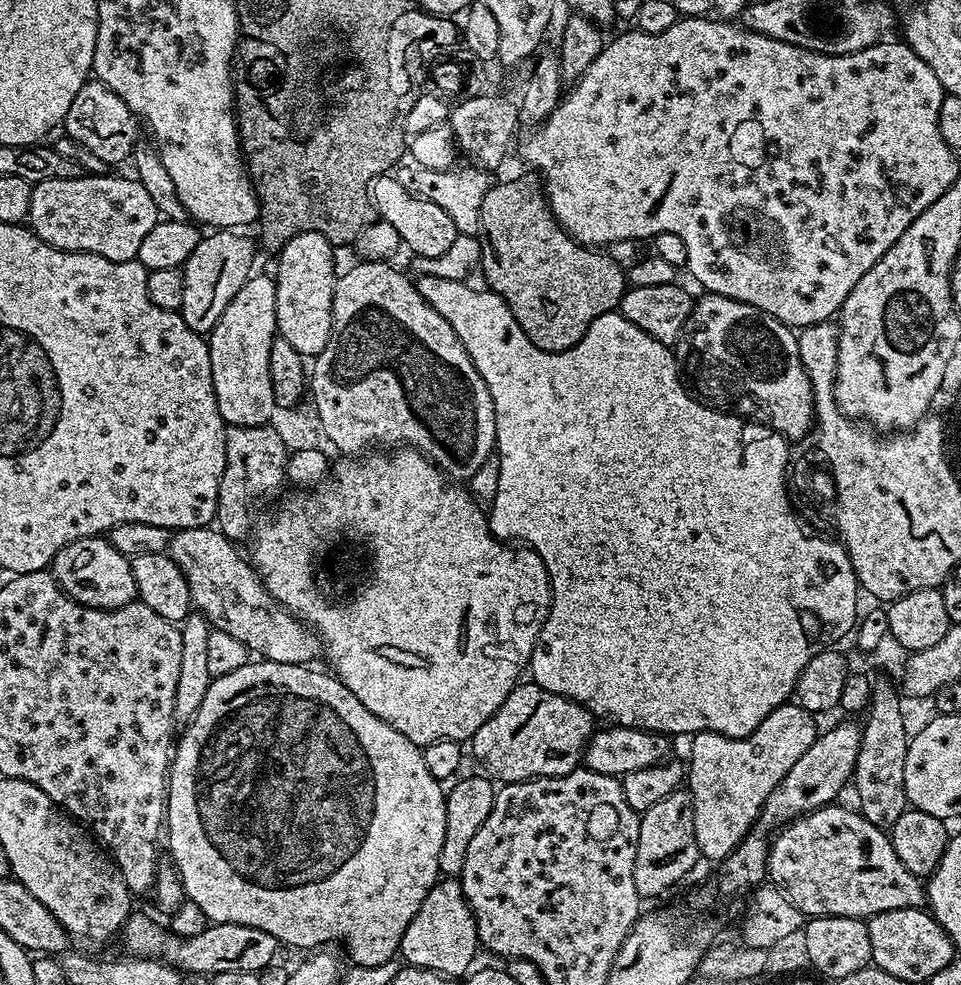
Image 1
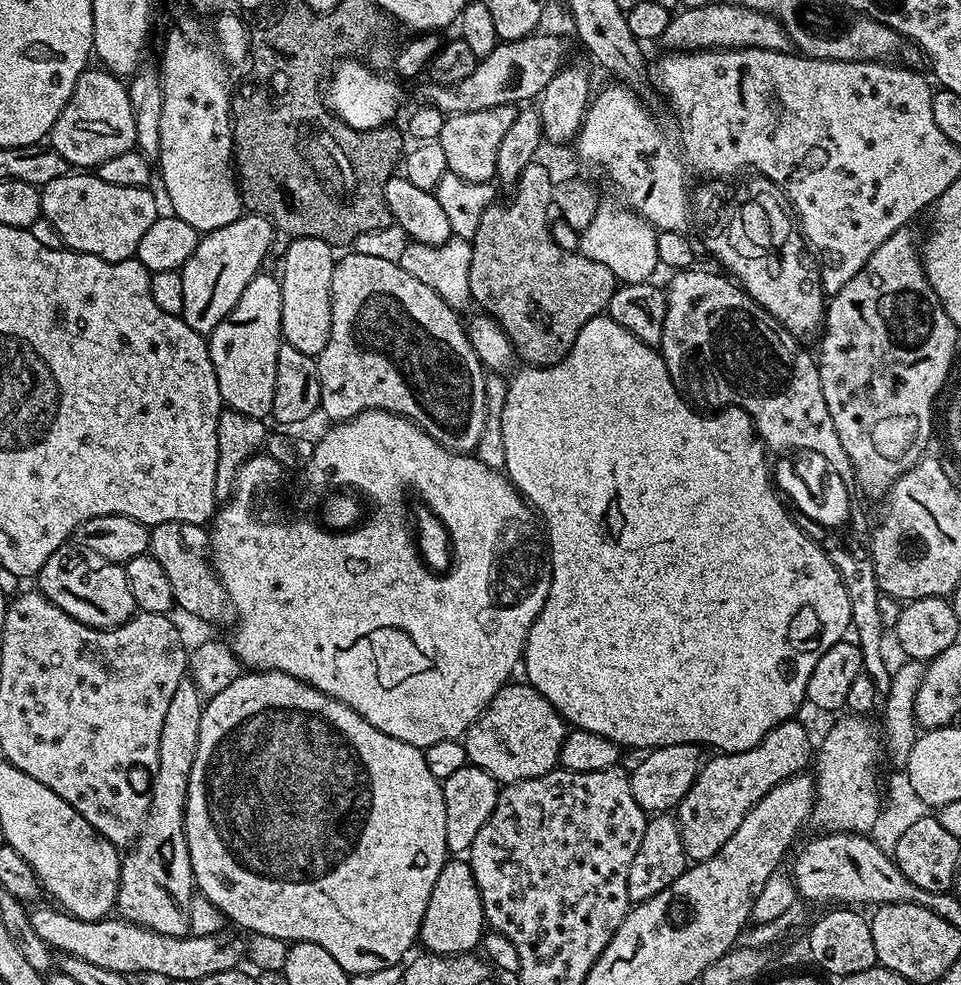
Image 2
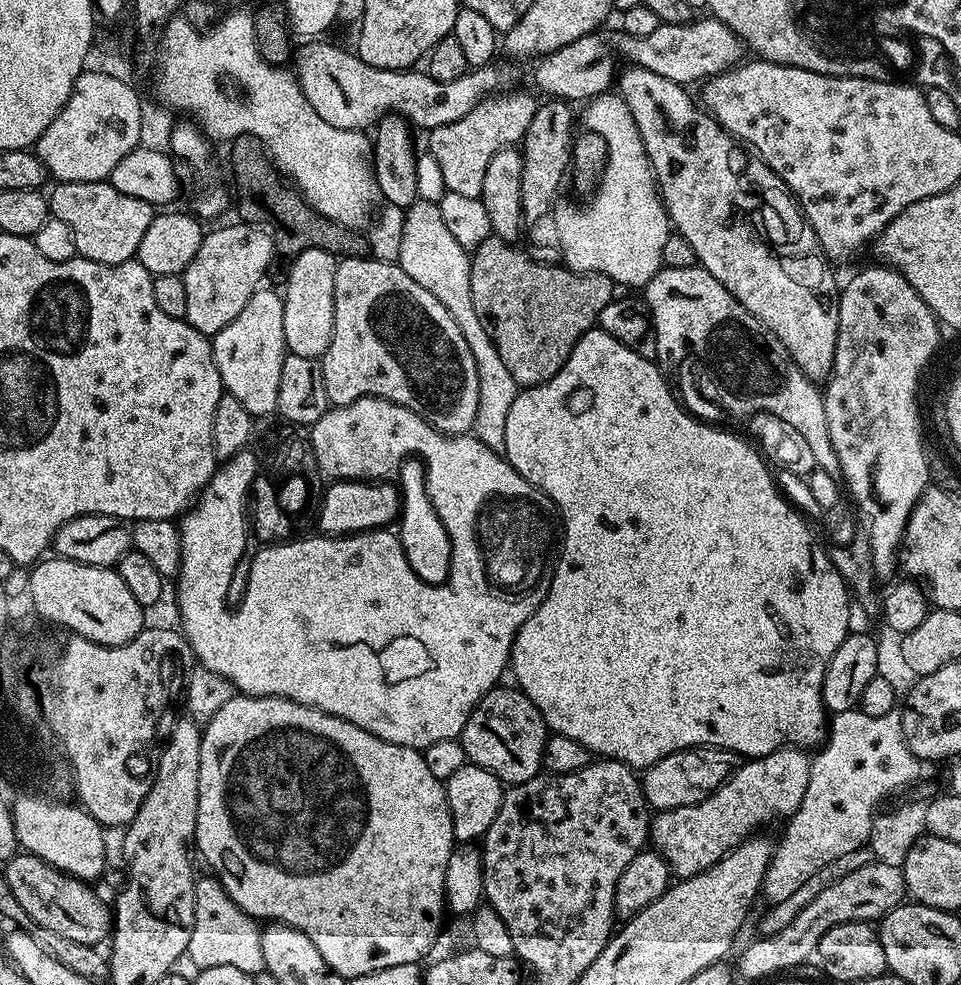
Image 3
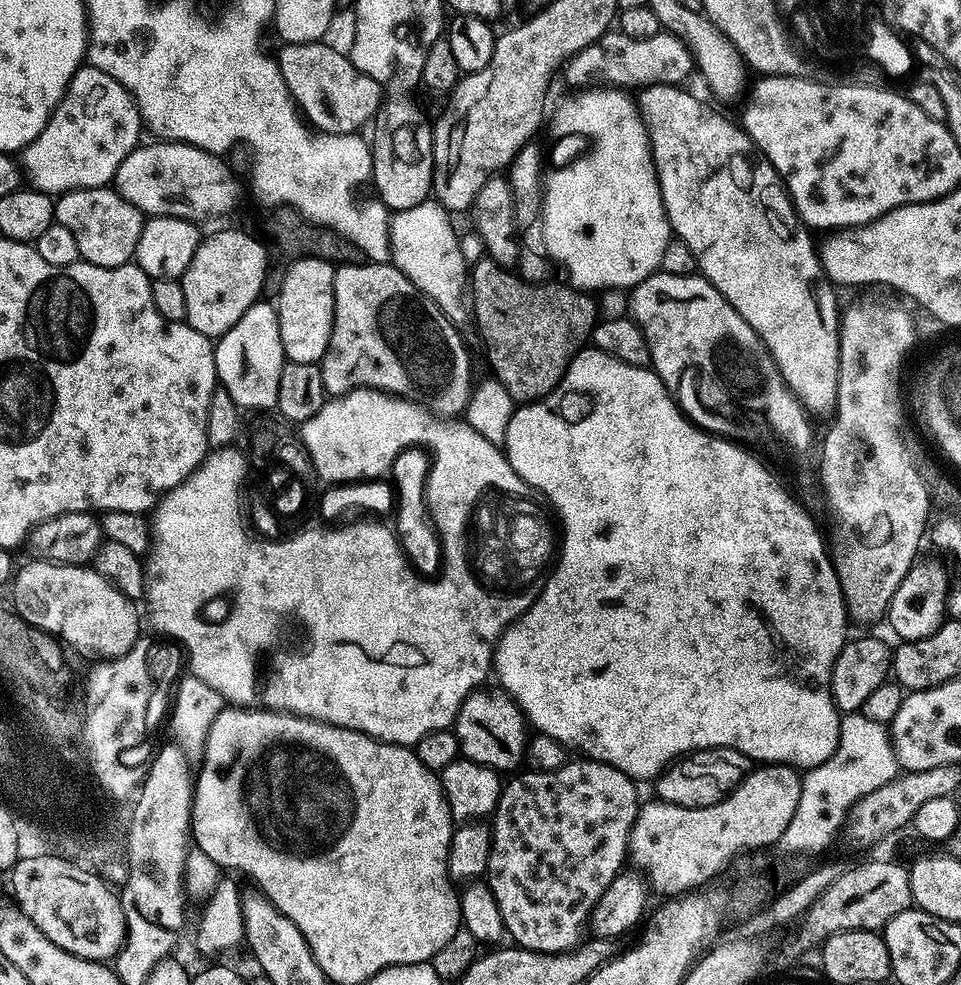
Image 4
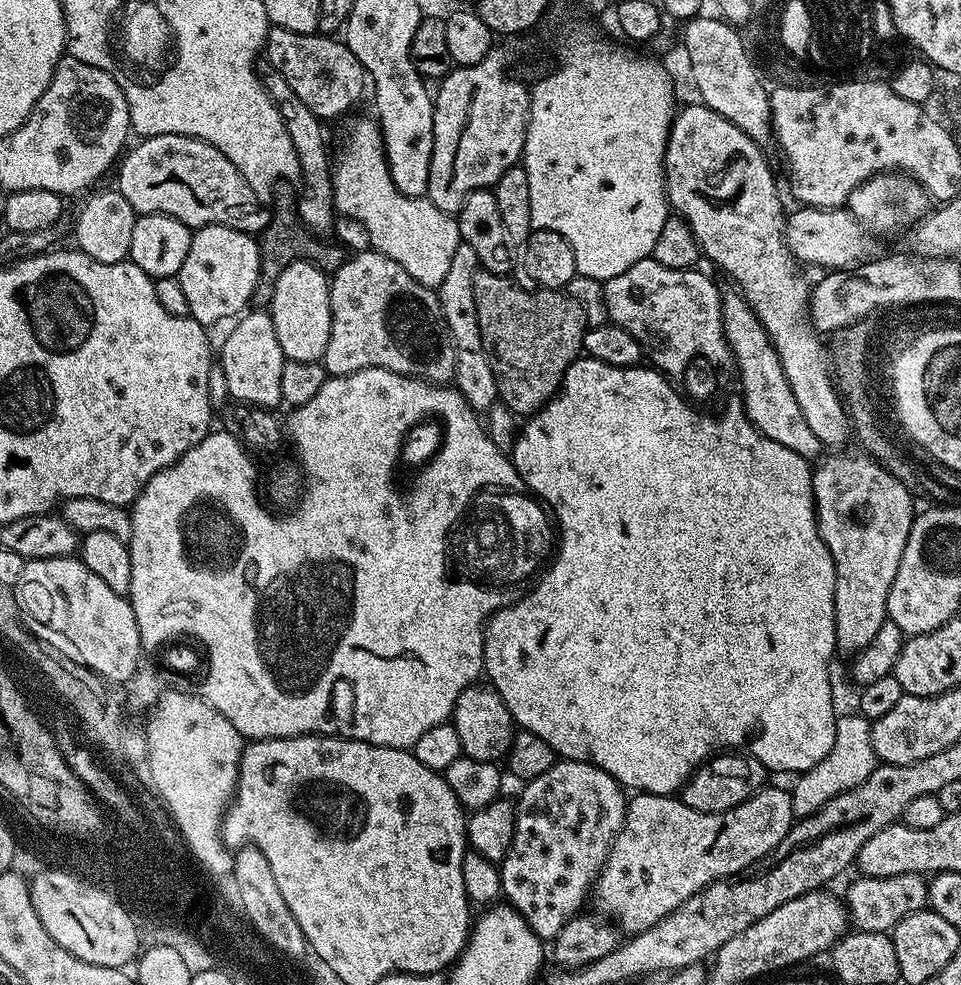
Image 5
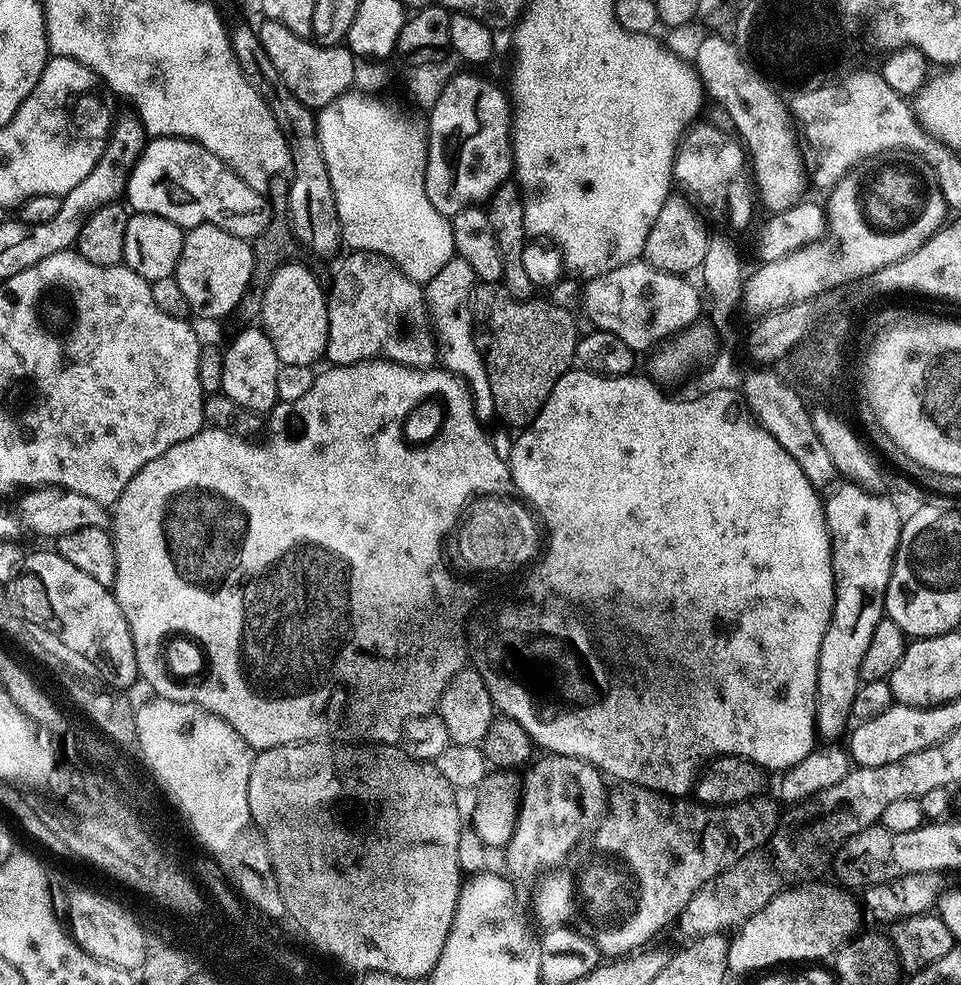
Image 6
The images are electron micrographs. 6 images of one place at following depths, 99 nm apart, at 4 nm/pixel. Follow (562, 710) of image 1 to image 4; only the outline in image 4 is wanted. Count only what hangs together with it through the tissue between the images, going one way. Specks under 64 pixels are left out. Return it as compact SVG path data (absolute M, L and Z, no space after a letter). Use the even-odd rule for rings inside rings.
M481 686L462 702L456 715L454 731L460 743L460 756L487 768L507 774L511 768L519 769L526 756L526 717L512 697L499 686Z

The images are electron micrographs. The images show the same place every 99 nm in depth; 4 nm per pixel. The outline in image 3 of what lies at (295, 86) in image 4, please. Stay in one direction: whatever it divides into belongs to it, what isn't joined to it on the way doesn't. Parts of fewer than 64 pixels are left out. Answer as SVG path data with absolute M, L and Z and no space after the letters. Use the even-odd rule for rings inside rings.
M304 42L301 48L299 45L295 49L294 75L300 82L302 94L306 94L306 102L310 102L330 126L364 130L367 124L368 127L375 125L381 116L399 114L417 129L431 130L456 122L490 95L503 94L517 87L516 68L512 64L484 64L450 82L438 82L424 70L370 66L362 62L355 51L347 52L336 44L320 43L324 42Z

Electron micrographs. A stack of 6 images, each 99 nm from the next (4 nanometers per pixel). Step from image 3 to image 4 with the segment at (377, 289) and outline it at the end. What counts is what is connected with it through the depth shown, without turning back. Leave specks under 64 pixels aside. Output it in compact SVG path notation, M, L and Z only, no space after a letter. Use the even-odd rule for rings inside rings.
M361 262L358 264L341 263L336 268L336 277L334 278L334 326L330 334L330 342L326 354L320 360L320 373L322 374L322 382L324 383L325 393L329 397L340 396L343 392L350 391L351 388L383 388L385 390L396 390L399 384L421 384L422 387L436 388L440 384L440 375L444 372L444 410L445 415L456 416L463 413L468 407L468 397L471 396L474 389L474 382L471 382L472 376L468 370L468 352L464 349L464 340L460 337L460 332L455 323L448 319L443 310L430 299L424 291L418 286L414 286L414 282L410 282L410 278L406 278L404 272L399 272L395 264L389 262L379 264L373 262Z

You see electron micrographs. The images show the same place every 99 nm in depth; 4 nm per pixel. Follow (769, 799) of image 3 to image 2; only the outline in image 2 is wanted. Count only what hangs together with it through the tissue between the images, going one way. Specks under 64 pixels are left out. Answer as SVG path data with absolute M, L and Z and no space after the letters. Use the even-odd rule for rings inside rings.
M799 719L783 720L770 729L754 746L745 752L716 754L713 760L705 759L692 789L678 806L678 823L684 853L689 861L709 860L742 826L742 818L774 786L792 776L799 776L813 763L814 740L799 724Z

